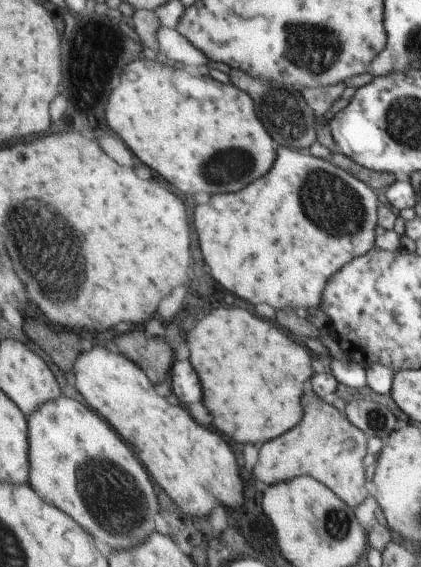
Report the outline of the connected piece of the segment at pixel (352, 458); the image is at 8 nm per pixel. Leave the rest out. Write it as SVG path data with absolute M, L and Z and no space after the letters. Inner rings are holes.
M312 391L310 395L302 395L302 407L304 417L294 429L260 447L258 461L252 469L254 477L266 485L274 485L292 477L310 475L326 483L346 505L354 509L369 495L364 487L366 477L362 463L367 454L367 435L352 425L344 413L330 403L330 399L325 400Z

